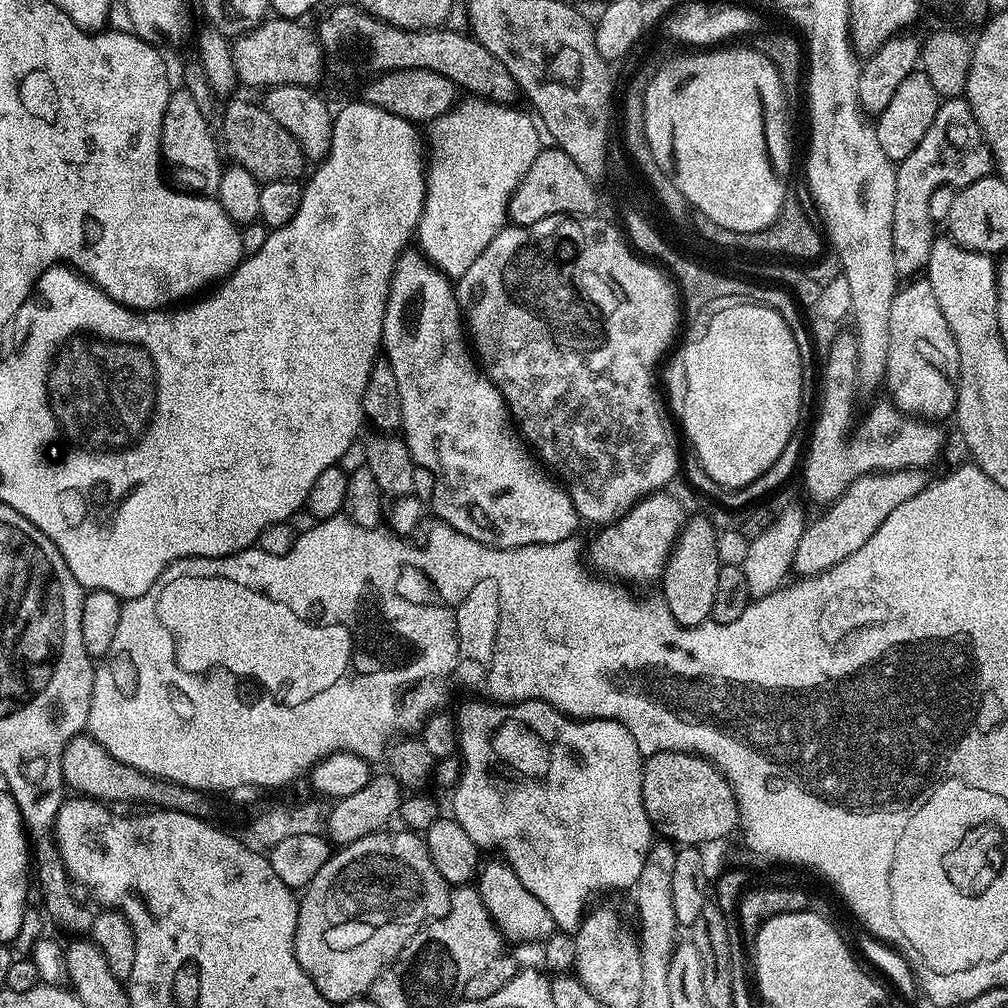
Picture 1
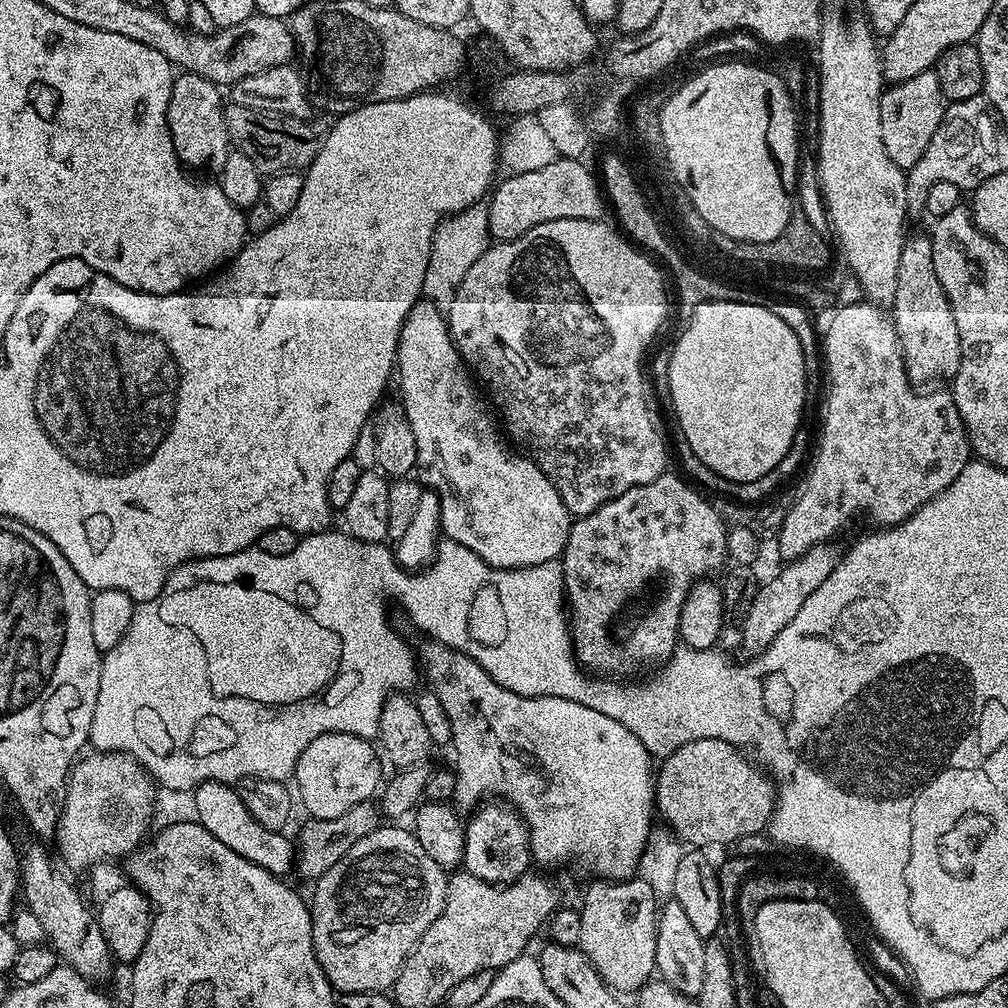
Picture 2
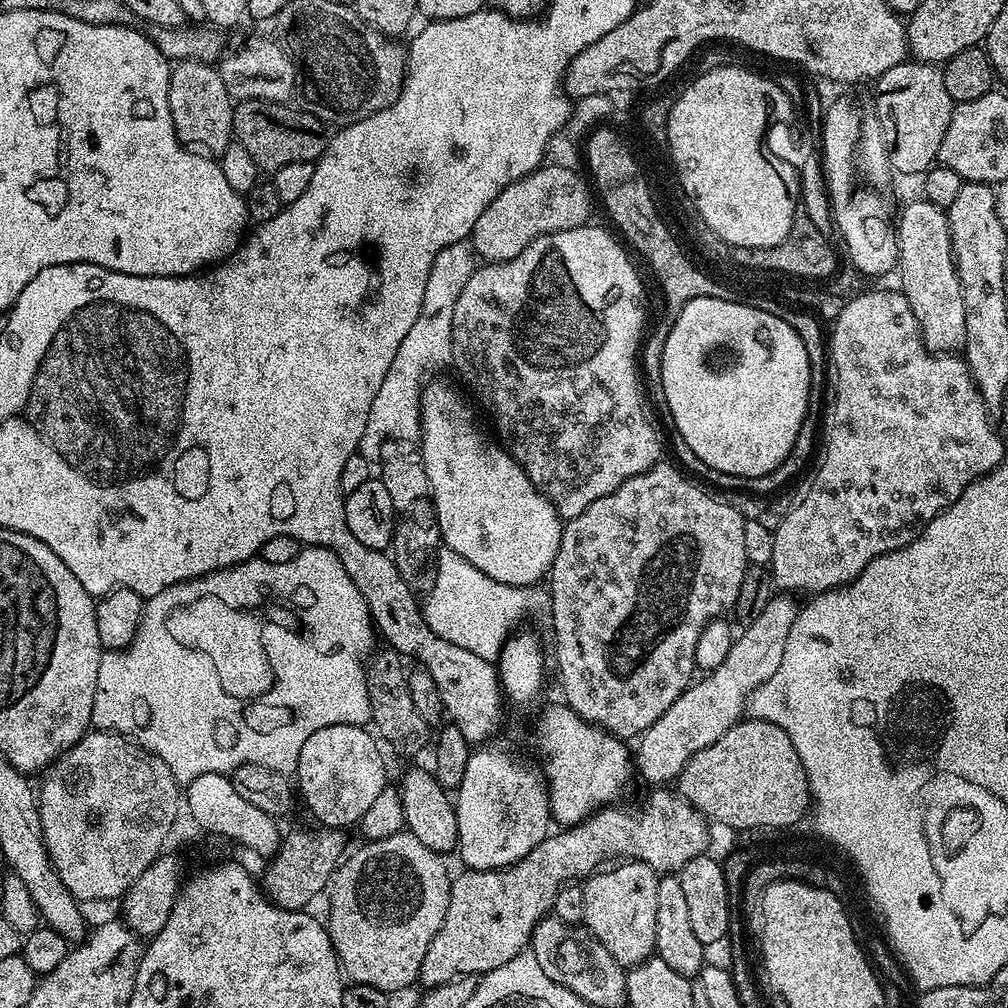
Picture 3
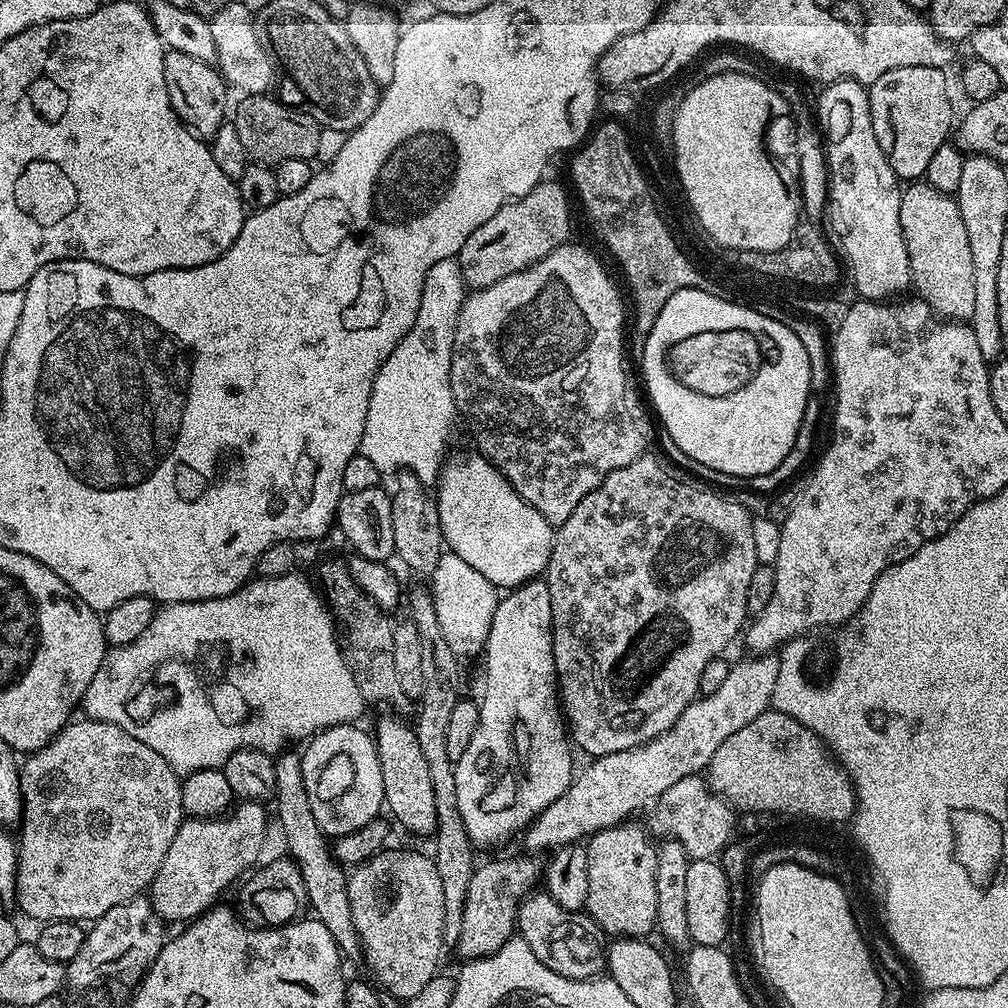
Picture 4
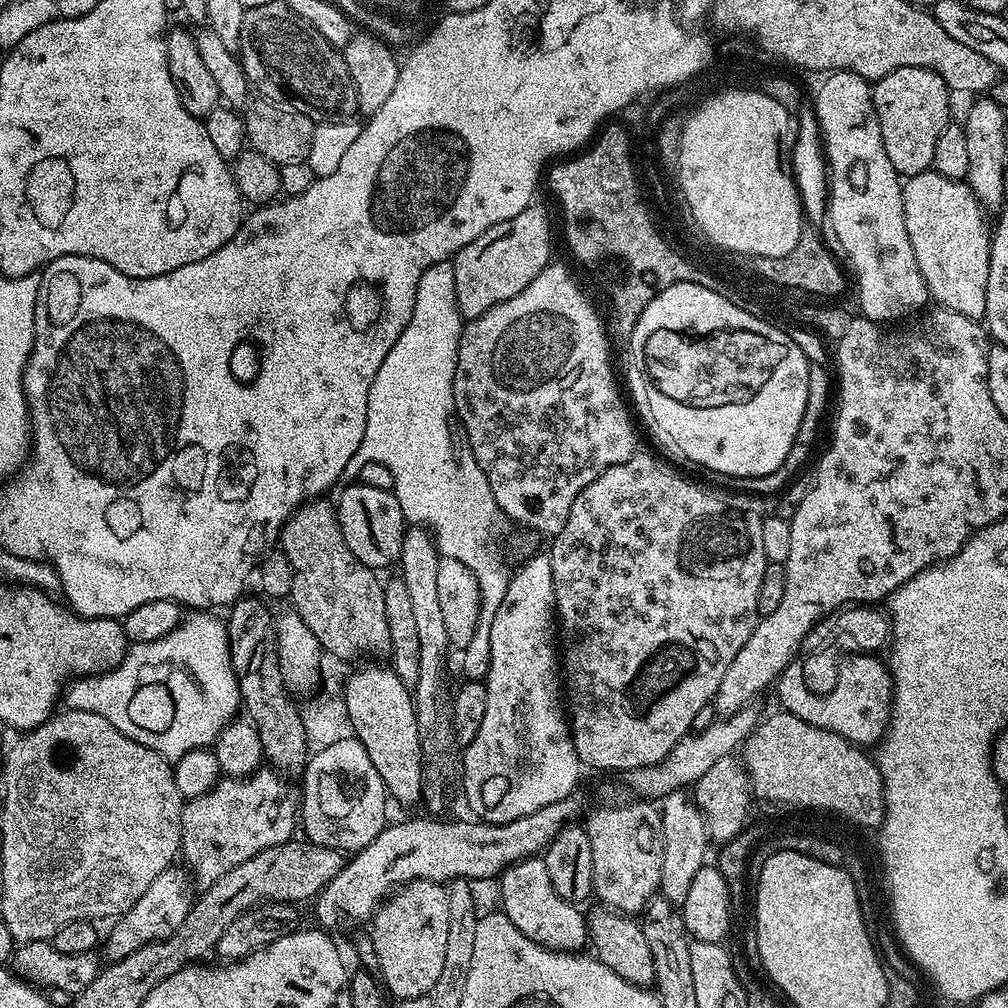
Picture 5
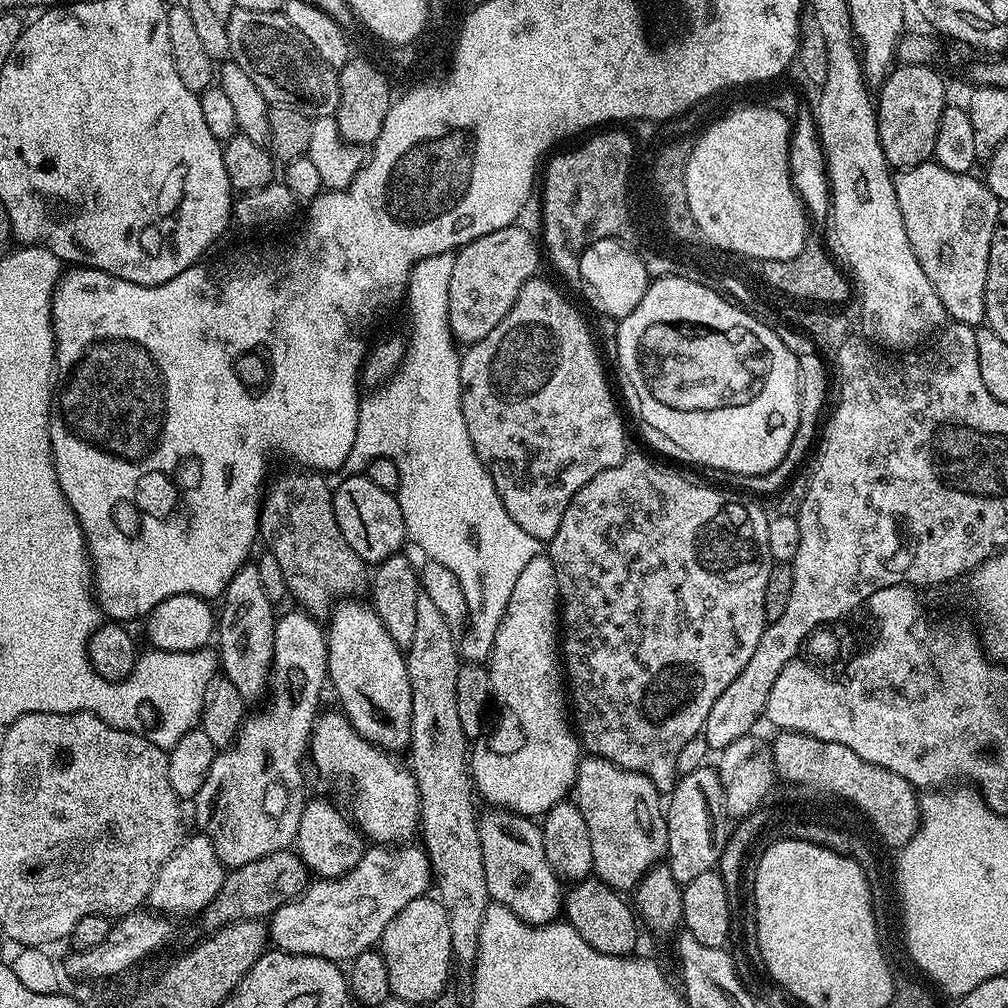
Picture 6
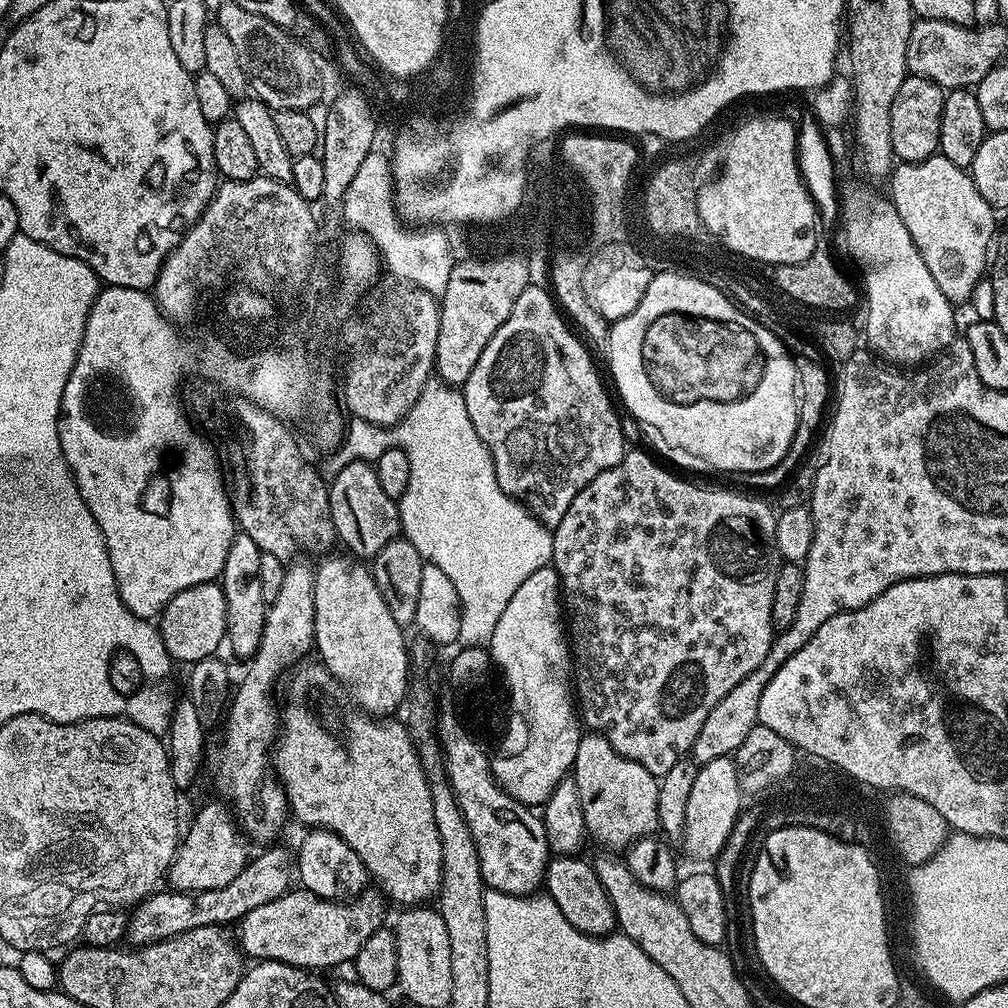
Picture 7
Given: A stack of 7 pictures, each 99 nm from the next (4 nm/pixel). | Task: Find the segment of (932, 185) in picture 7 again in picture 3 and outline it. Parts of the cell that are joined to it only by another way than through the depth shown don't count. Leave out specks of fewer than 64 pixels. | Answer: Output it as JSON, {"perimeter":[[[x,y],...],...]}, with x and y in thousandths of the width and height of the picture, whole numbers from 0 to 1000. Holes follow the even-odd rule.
{"perimeter":[[[916,196],[903,199],[894,208],[893,218],[891,214],[889,243],[893,249],[891,286],[911,315],[918,343],[923,349],[951,350],[958,339],[958,300],[954,300],[939,209]]]}

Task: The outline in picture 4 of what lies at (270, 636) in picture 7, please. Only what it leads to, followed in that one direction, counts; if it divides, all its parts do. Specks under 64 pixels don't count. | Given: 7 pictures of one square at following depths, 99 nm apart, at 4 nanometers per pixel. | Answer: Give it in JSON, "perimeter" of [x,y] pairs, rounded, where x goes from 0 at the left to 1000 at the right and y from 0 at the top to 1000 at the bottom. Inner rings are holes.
{"perimeter":[[[238,796],[225,808],[219,808],[213,812],[184,813],[173,827],[173,835],[169,835],[169,843],[165,847],[165,851],[161,851],[161,859],[157,859],[157,867],[149,878],[151,901],[158,907],[160,913],[164,915],[170,915],[170,913],[189,915],[193,913],[195,909],[201,908],[211,900],[217,894],[214,892],[234,872],[233,877],[254,857],[252,855],[257,851],[258,844],[262,841],[262,828],[266,825],[266,813],[268,817],[267,803],[265,806],[262,801],[263,799],[258,796]]]}

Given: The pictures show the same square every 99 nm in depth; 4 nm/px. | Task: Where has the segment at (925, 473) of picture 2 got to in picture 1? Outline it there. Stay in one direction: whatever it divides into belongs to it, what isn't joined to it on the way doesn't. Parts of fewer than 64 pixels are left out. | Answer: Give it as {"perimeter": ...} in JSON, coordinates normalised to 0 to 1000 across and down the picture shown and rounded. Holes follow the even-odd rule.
{"perimeter":[[[844,328],[833,329],[825,337],[825,342],[821,345],[821,358],[817,361],[817,386],[813,389],[813,414],[810,417],[810,422],[806,425],[806,434],[800,437],[800,451],[796,456],[796,468],[798,464],[798,484],[802,487],[802,492],[808,499],[813,502],[820,502],[826,500],[837,487],[844,482],[851,474],[855,474],[864,468],[890,468],[896,464],[911,464],[914,466],[921,466],[921,463],[928,458],[933,452],[933,447],[937,444],[937,429],[933,426],[934,422],[929,419],[922,419],[916,415],[900,412],[893,408],[888,401],[878,399],[878,401],[869,401],[853,418],[849,421],[849,426],[845,429],[845,408],[849,405],[849,389],[851,390],[851,343],[849,342],[849,334]]]}

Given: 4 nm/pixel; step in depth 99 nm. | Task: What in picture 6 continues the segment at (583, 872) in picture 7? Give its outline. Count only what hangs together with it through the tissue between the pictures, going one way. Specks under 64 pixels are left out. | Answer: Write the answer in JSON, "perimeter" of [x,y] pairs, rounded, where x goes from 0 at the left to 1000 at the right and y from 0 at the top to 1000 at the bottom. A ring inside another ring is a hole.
{"perimeter":[[[590,871],[572,873],[563,882],[562,892],[558,901],[562,906],[563,916],[566,917],[577,932],[589,942],[600,944],[606,948],[622,948],[628,943],[631,937],[631,917],[633,921],[633,910],[628,898],[623,897],[618,888],[601,875]]]}

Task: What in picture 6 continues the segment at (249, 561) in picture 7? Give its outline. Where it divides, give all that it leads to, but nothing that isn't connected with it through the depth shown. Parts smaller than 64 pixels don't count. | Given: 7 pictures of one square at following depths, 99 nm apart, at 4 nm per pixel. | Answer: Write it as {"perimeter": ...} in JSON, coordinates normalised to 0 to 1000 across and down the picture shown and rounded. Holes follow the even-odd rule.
{"perimeter":[[[247,558],[228,573],[220,592],[222,604],[216,607],[216,659],[220,664],[221,674],[236,681],[236,688],[243,696],[250,696],[263,689],[268,683],[270,654],[272,653],[272,625],[276,607],[264,593],[260,582],[260,572],[256,569],[253,559]]]}

